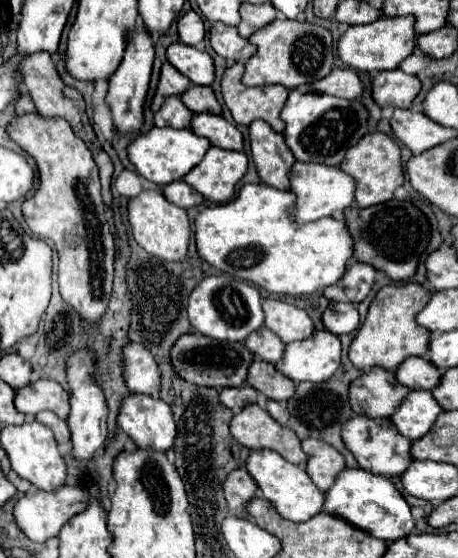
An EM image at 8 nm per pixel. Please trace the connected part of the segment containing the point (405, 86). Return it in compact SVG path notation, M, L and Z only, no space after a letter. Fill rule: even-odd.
M401 69L381 71L371 81L371 97L379 107L409 107L419 91L419 79L403 73Z

